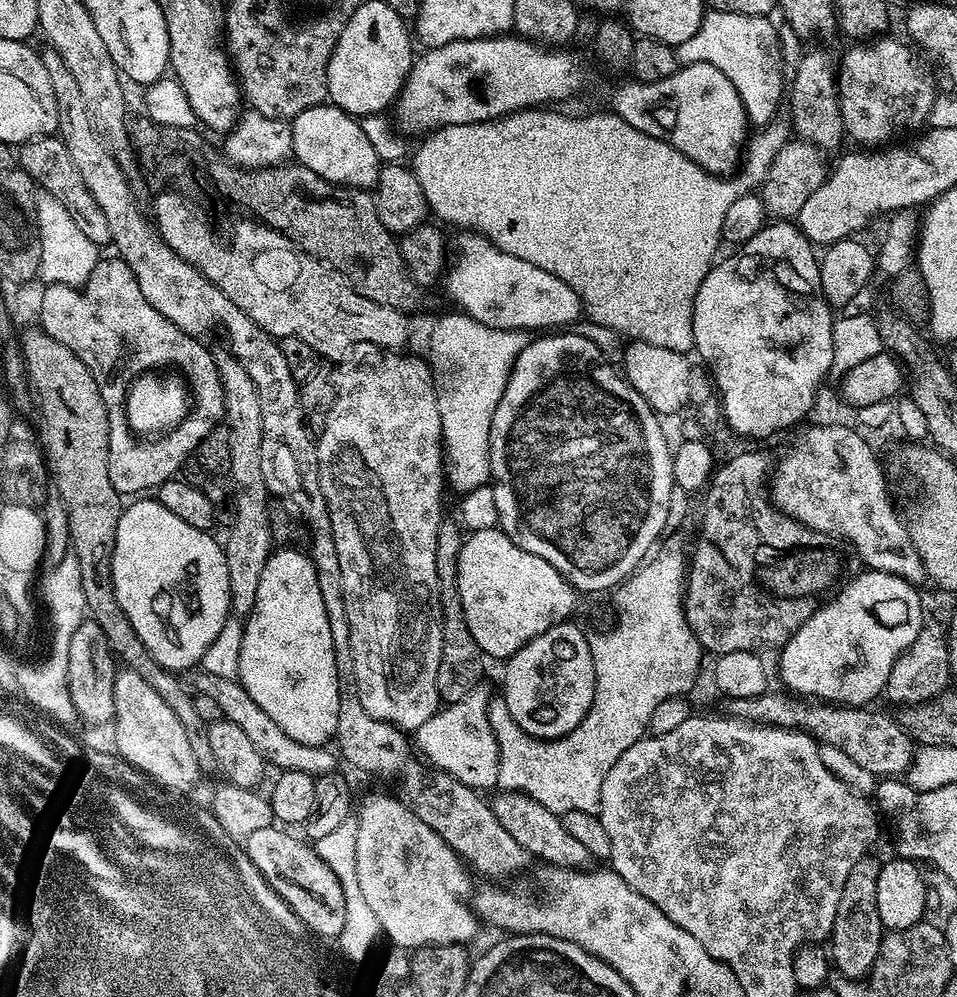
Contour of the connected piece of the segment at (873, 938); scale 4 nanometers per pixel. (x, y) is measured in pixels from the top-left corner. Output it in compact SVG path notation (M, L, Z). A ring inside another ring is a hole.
M875 855L863 856L854 865L854 870L850 870L850 875L846 877L846 886L842 886L842 898L838 898L838 914L834 914L834 926L830 937L830 960L836 968L848 980L863 981L869 975L878 958L880 942L886 935L884 924L878 918L878 874L880 873L881 861L875 860Z

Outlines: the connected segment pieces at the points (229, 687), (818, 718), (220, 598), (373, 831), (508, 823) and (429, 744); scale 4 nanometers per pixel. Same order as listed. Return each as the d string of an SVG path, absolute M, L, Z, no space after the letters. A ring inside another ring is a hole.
M203 670L193 671L191 676L193 684L191 687L199 694L210 694L210 698L214 698L214 702L218 702L224 719L234 722L240 727L246 734L246 738L250 738L250 742L254 742L254 746L264 755L265 761L271 767L273 764L276 770L302 772L310 774L313 778L324 776L337 767L338 756L331 747L322 744L306 746L302 742L294 742L294 738L290 738L290 734L286 734L282 730L282 726L278 726L278 722L274 722L274 718L270 718L270 714L266 714L266 710L262 710L262 706L258 706L258 702L254 702L254 698L250 698L250 694L246 694L239 679L214 677Z
M769 690L754 698L725 699L723 711L729 717L744 720L748 724L768 724L771 728L793 728L805 732L817 744L834 746L844 751L858 766L870 770L878 778L900 778L912 765L914 741L900 724L899 719L887 716L884 712L871 712L871 707L850 708L843 704L809 702L797 698L787 691Z
M136 498L131 501L132 504L121 511L118 518L118 530L114 538L114 550L112 551L112 582L114 588L114 598L122 610L122 614L129 619L129 624L134 628L134 632L141 639L142 646L146 648L150 655L153 656L154 662L158 662L168 672L183 674L182 672L195 669L201 663L206 650L210 649L210 644L214 638L218 637L218 632L230 618L232 612L232 599L230 598L230 574L226 574L226 554L224 553L223 543L212 537L211 531L203 532L190 522L182 522L182 518L177 518L175 514L170 514L166 506L162 506L160 501L155 498Z
M368 796L359 801L358 811L354 816L356 826L356 845L354 858L357 862L357 876L360 885L366 885L364 901L370 910L374 910L374 918L378 918L378 926L385 937L393 940L400 950L419 950L433 948L443 944L467 945L468 940L476 936L478 917L470 903L474 887L468 878L469 869L456 852L418 818L418 814L406 807L403 800L392 796Z
M497 791L496 797L491 797L490 803L492 812L502 822L503 828L528 852L529 857L540 859L547 865L557 868L578 868L587 869L593 863L593 856L590 850L586 850L581 842L578 842L573 835L566 832L561 817L557 813L546 810L534 798L530 798L525 792Z
M481 686L470 690L466 698L441 707L439 712L426 718L426 722L422 722L422 726L418 726L414 733L414 744L419 755L431 767L439 768L458 782L477 790L495 789L498 778L498 742L490 726L490 693L486 688Z

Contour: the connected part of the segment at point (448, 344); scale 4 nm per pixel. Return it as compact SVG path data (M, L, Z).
M453 312L454 314L446 314L440 317L432 326L430 332L430 340L428 342L428 361L429 367L432 369L433 383L436 385L436 393L439 406L440 421L443 424L441 432L442 444L444 447L446 461L446 478L449 485L452 485L459 491L460 494L468 493L480 486L487 485L491 479L489 470L489 436L490 424L493 422L494 411L497 410L498 402L501 401L502 392L505 389L509 374L512 372L513 362L517 360L518 354L525 348L528 338L524 332L502 330L501 328L488 327L484 323L479 323L477 320L470 319L468 315L461 312Z

